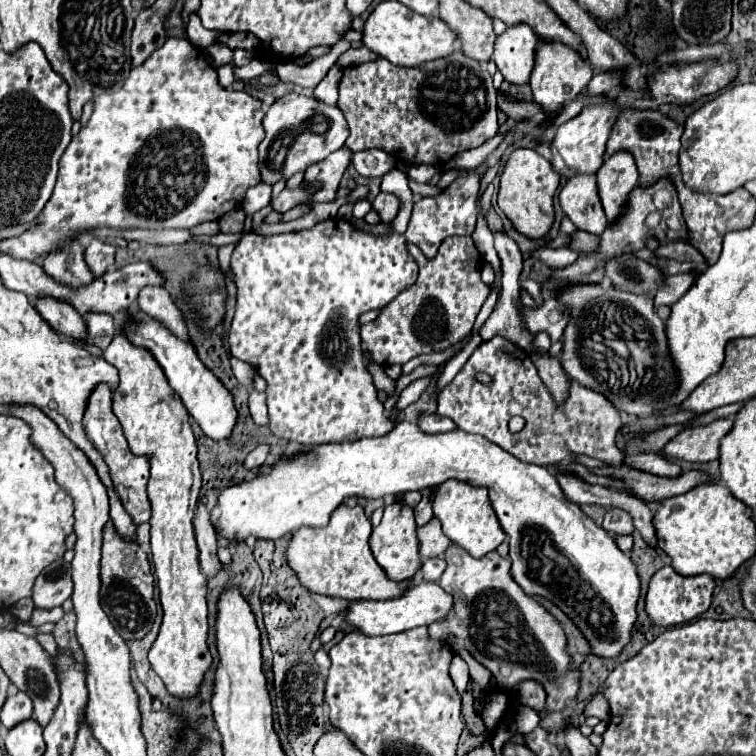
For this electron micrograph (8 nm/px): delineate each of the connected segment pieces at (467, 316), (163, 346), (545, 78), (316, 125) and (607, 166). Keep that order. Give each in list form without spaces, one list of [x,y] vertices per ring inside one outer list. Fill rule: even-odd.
[[[471,236],[445,238],[435,258],[425,258],[423,252],[409,242],[407,250],[419,266],[417,282],[389,302],[373,322],[361,326],[363,348],[369,350],[371,358],[381,366],[405,364],[419,354],[443,352],[459,344],[471,334],[475,316],[491,292],[481,280],[483,258]]]
[[[139,320],[139,324],[135,328],[133,326],[127,328],[127,334],[129,334],[129,340],[133,344],[151,350],[151,354],[155,356],[155,360],[165,370],[169,386],[181,396],[187,412],[195,418],[195,422],[205,432],[205,436],[209,436],[215,442],[227,440],[231,436],[235,424],[237,424],[237,408],[235,408],[233,394],[199,360],[199,356],[195,352],[195,346],[191,342],[183,342],[183,340],[175,338],[165,326],[161,326],[155,320]]]
[[[541,40],[537,44],[535,66],[533,66],[533,74],[531,74],[529,84],[531,84],[531,90],[533,90],[533,100],[545,112],[545,120],[553,118],[567,102],[575,100],[575,96],[581,90],[585,90],[585,86],[589,84],[591,78],[593,78],[593,68],[577,50],[573,50],[565,44],[547,42],[547,40]]]
[[[289,94],[275,100],[263,118],[263,128],[265,128],[265,138],[259,144],[259,170],[261,170],[261,182],[271,186],[277,184],[279,180],[289,180],[297,172],[305,172],[305,168],[309,168],[315,162],[325,160],[331,152],[343,148],[349,136],[347,120],[337,106],[327,106],[315,98],[299,94]]]
[[[619,150],[617,154],[607,156],[595,176],[603,210],[609,222],[613,222],[623,212],[627,196],[639,180],[639,170],[633,154],[629,154],[627,150]]]

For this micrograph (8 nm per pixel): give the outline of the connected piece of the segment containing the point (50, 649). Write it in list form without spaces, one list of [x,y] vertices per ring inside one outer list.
[[[51,633],[38,634],[36,639],[48,654],[51,654],[52,656],[54,656],[59,652],[55,638]]]

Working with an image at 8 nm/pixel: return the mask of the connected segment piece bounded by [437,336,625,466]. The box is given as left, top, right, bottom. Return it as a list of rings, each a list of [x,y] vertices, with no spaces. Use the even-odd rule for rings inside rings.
[[[501,336],[481,342],[455,380],[439,392],[437,414],[451,418],[469,434],[485,436],[523,462],[551,466],[563,462],[571,454],[585,454],[605,462],[607,466],[621,466],[625,456],[615,446],[615,434],[621,426],[619,412],[601,394],[595,394],[577,382],[571,382],[571,394],[563,404],[563,410],[555,410],[555,402],[547,388],[543,388],[537,370],[531,366],[529,354],[511,346],[509,340]],[[479,372],[493,376],[495,388],[481,384],[477,380]],[[513,416],[523,416],[527,420],[527,426],[519,434],[509,432],[507,424]]]

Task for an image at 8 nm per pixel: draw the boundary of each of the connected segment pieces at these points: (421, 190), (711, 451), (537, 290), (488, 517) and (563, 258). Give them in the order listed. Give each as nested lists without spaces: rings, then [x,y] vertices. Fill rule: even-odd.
[[[409,180],[409,186],[411,186],[413,194],[419,194],[419,196],[437,196],[437,194],[441,194],[441,192],[443,192],[443,190],[441,190],[439,186],[435,186],[435,184],[419,186],[419,184],[417,184],[417,182],[413,182],[413,180]]]
[[[723,418],[707,426],[685,428],[663,448],[665,456],[687,462],[709,462],[719,456],[719,440],[731,430],[733,420]]]
[[[525,280],[521,282],[521,288],[527,290],[527,292],[533,296],[538,307],[543,305],[544,299],[541,294],[541,287],[537,282],[533,280]]]
[[[443,482],[435,488],[433,500],[433,514],[439,518],[443,526],[443,534],[463,550],[467,550],[473,558],[481,558],[487,552],[495,550],[503,540],[505,532],[501,530],[495,510],[489,502],[487,490],[481,486],[469,486],[467,482]]]
[[[543,248],[533,252],[533,256],[552,268],[564,268],[577,260],[578,254],[569,248]]]

